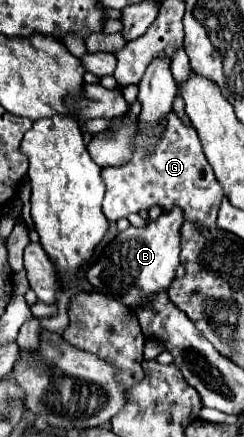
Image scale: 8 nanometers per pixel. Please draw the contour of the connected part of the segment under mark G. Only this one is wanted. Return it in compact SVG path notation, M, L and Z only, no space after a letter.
M175 113L169 115L167 131L159 141L137 133L133 159L121 167L103 169L101 177L107 187L103 199L103 215L111 223L127 217L129 213L139 213L141 209L161 205L163 211L181 207L187 221L211 227L217 221L217 211L221 199L225 197L221 183L217 181L203 153L197 131L191 125L183 125Z

